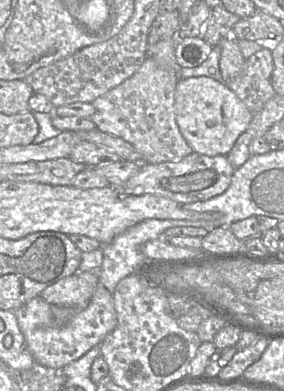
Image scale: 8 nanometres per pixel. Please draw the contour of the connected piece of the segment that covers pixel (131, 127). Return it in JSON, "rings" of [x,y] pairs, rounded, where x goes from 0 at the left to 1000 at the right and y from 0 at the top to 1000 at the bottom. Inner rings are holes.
{"rings":[[[518,143],[461,197],[324,261],[335,289],[317,304],[345,332],[458,366],[525,419],[630,412],[680,389],[620,312],[616,230],[630,205],[634,182],[588,179]]]}

